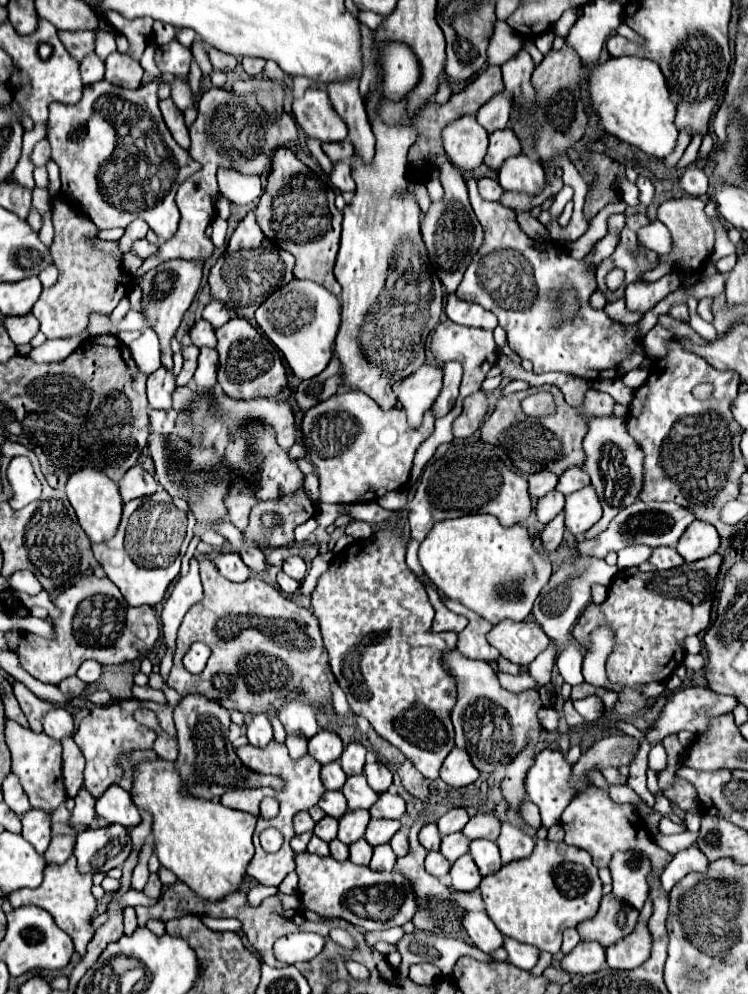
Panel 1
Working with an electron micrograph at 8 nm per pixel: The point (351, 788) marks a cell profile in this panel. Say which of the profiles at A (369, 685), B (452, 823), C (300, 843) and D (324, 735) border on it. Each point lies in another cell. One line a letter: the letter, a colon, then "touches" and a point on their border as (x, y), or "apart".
A: apart
B: apart
C: apart
D: apart

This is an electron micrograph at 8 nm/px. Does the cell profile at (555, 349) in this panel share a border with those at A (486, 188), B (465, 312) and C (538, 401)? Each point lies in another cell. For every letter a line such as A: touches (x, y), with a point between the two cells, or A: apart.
A: touches (482, 196)
B: touches (478, 304)
C: apart

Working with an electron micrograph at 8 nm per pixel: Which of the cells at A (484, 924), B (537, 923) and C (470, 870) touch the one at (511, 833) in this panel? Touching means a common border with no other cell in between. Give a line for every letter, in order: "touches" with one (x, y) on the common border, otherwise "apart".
A: apart
B: touches (524, 857)
C: apart

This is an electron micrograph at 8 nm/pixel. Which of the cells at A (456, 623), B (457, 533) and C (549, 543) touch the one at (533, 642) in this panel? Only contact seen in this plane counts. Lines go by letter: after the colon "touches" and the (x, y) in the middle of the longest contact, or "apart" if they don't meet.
A: apart
B: touches (509, 619)
C: apart

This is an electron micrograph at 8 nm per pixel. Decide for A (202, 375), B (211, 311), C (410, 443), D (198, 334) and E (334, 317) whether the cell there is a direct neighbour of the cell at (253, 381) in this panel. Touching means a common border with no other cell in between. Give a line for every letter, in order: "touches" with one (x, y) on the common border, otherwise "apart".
A: touches (217, 364)
B: touches (223, 324)
C: apart
D: touches (216, 338)
E: touches (273, 343)

